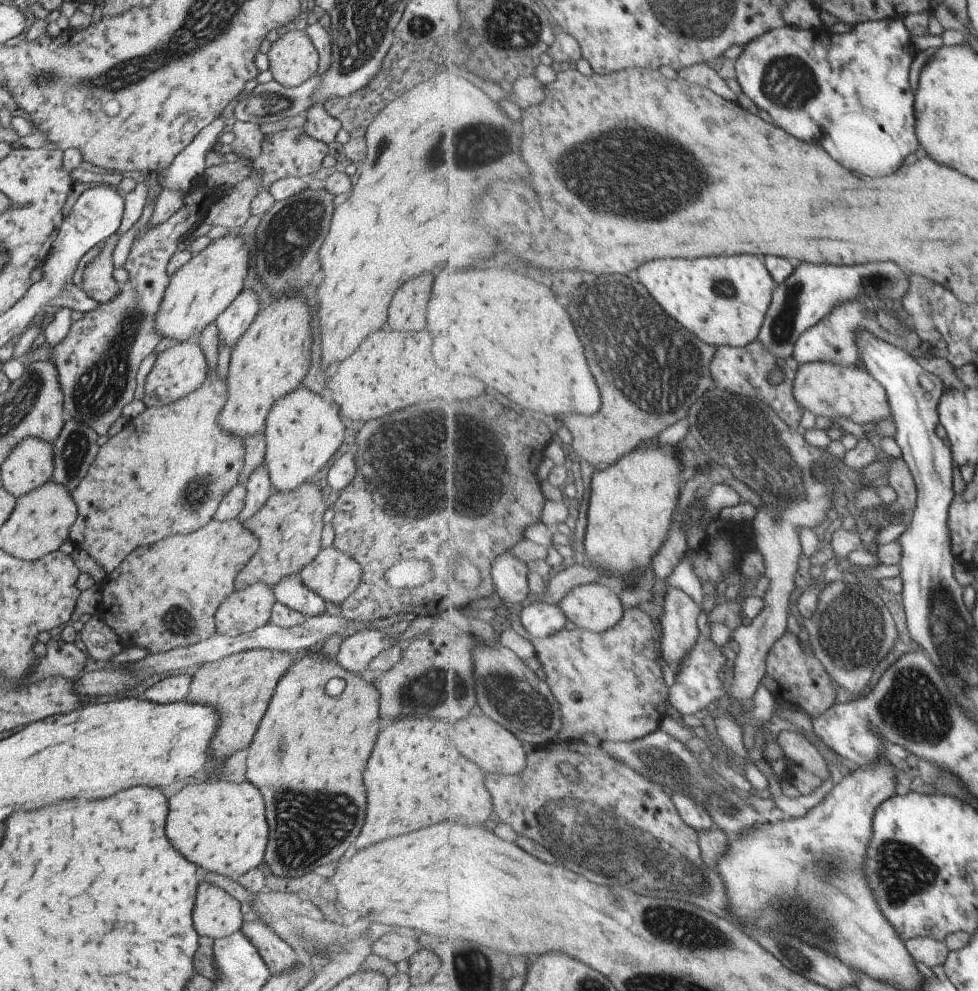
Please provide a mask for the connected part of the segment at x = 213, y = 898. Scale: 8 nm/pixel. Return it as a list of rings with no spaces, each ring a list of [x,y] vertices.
[[[200,881],[191,912],[193,928],[198,936],[220,939],[240,930],[244,921],[239,904],[221,887]]]

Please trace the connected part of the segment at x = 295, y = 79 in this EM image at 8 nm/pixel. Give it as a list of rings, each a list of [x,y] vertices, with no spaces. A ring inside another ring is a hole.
[[[303,29],[278,35],[266,55],[272,79],[282,87],[299,86],[316,74],[318,54]]]

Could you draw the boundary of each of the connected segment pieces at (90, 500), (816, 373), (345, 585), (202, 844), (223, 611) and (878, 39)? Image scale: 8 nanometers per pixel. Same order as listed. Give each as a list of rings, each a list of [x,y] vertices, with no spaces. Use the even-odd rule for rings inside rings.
[[[207,371],[203,382],[193,390],[192,393],[189,393],[186,397],[180,398],[179,400],[170,402],[165,406],[145,407],[143,411],[134,418],[127,420],[125,426],[117,434],[109,437],[104,444],[98,447],[95,458],[89,465],[85,476],[83,476],[79,484],[70,492],[72,494],[72,499],[75,501],[78,513],[68,530],[68,538],[73,546],[85,550],[92,560],[104,570],[106,575],[109,574],[133,549],[147,546],[147,544],[153,544],[153,542],[161,540],[165,538],[165,536],[169,536],[169,532],[187,532],[187,530],[193,530],[193,528],[199,528],[201,524],[205,524],[205,522],[214,515],[215,508],[217,508],[217,502],[221,500],[221,496],[223,496],[229,488],[237,484],[238,476],[240,475],[244,463],[244,441],[243,438],[233,433],[226,433],[226,430],[218,425],[218,414],[225,404],[226,390],[226,376],[219,379],[215,371]],[[177,474],[181,476],[179,484],[175,484],[175,480],[173,480]],[[195,490],[201,492],[199,502],[195,502],[197,510],[185,510],[185,508],[181,506],[181,502],[185,500],[187,494],[195,492]]]
[[[831,363],[801,365],[794,380],[793,390],[794,397],[802,408],[815,416],[841,416],[842,422],[845,418],[858,425],[872,422],[875,426],[893,417],[885,387],[861,367],[843,367]]]
[[[330,546],[319,549],[317,556],[302,566],[297,572],[299,580],[309,590],[315,591],[323,600],[340,604],[357,588],[362,576],[361,567],[354,558],[346,555],[343,551]]]
[[[240,777],[185,782],[181,785],[179,792],[175,792],[175,794],[169,798],[169,812],[167,812],[165,834],[167,834],[169,842],[173,844],[173,848],[175,848],[175,850],[177,850],[177,852],[185,858],[185,860],[189,860],[191,864],[195,864],[195,866],[199,866],[199,868],[205,868],[205,870],[207,870],[210,874],[226,877],[229,880],[235,881],[238,876],[241,876],[241,874],[247,872],[249,868],[259,867],[259,864],[262,861],[262,856],[264,855],[264,850],[268,839],[268,824],[265,820],[266,816],[263,812],[263,800],[261,800],[261,798],[261,794],[255,790],[255,787]]]
[[[262,582],[233,590],[217,608],[214,630],[227,636],[255,630],[268,621],[274,602],[272,589]]]
[[[887,19],[878,21],[865,21],[857,23],[852,29],[840,34],[829,33],[826,29],[810,28],[810,29],[796,29],[791,25],[770,30],[767,34],[757,37],[754,41],[749,42],[743,47],[742,53],[736,59],[735,70],[737,72],[736,78],[741,86],[741,90],[748,96],[754,104],[771,114],[775,118],[775,122],[785,128],[789,134],[805,140],[805,142],[817,142],[821,146],[825,146],[825,150],[837,158],[841,164],[863,172],[865,176],[887,176],[893,174],[903,160],[917,152],[921,148],[920,138],[916,131],[917,115],[915,104],[915,92],[909,84],[909,70],[915,58],[915,48],[911,42],[910,30],[907,30],[907,25],[904,19]]]

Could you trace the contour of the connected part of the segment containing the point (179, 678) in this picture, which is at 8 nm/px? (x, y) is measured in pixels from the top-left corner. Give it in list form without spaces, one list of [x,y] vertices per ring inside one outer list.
[[[169,674],[151,684],[142,695],[142,700],[150,703],[172,703],[183,700],[188,693],[192,677],[189,674]]]

